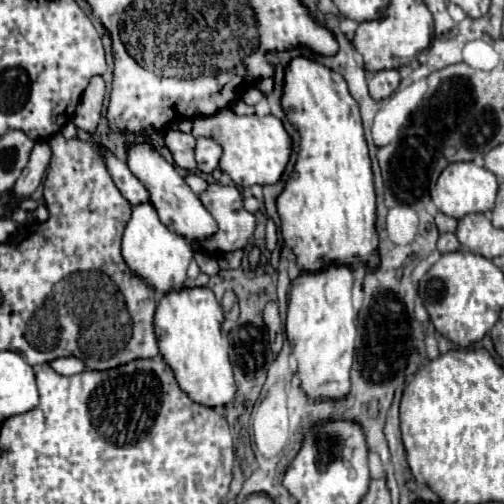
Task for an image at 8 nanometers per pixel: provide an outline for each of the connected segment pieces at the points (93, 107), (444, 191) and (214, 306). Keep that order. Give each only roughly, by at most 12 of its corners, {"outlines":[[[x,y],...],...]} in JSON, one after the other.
{"outlines":[[[93,76],[75,112],[75,126],[93,134],[105,82]],[[483,156],[441,172],[433,202],[463,218],[493,210],[495,174]],[[209,288],[161,296],[155,336],[187,394],[235,396],[223,310]]]}

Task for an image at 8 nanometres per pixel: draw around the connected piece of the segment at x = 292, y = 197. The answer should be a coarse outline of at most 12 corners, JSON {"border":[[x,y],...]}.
{"border":[[311,58],[285,68],[301,136],[277,198],[297,268],[377,266],[359,106]]}

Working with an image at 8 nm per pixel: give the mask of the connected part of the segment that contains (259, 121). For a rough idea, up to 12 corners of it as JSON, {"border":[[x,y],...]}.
{"border":[[199,116],[237,186],[275,184],[291,138],[275,116]]}

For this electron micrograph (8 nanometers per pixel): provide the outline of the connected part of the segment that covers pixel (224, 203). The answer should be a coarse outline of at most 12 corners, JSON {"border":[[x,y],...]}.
{"border":[[209,184],[199,200],[217,232],[199,240],[209,254],[245,248],[255,214],[235,186]]}

